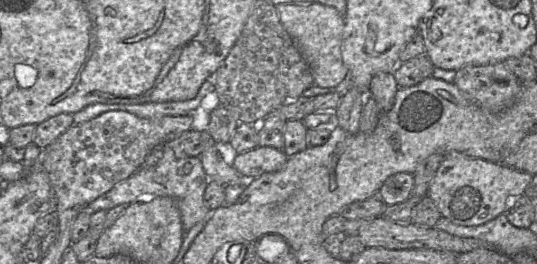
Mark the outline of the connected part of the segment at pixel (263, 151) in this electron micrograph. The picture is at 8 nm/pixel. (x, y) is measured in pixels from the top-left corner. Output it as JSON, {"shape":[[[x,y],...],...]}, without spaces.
{"shape":[[[258,146],[238,153],[232,166],[245,178],[254,179],[263,174],[281,170],[287,159],[288,156],[283,150],[269,146]]]}

